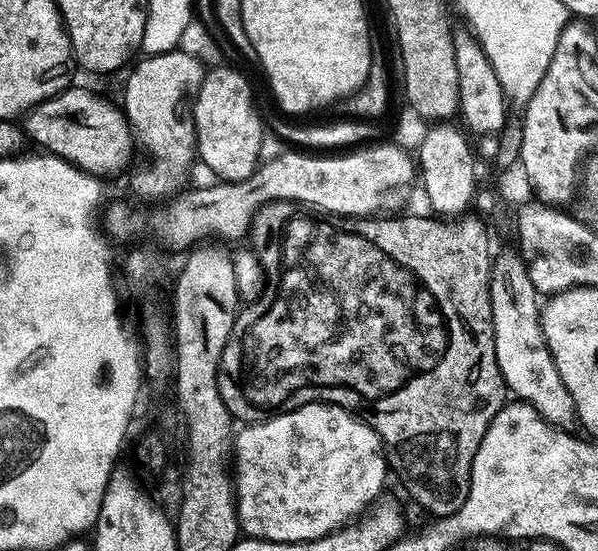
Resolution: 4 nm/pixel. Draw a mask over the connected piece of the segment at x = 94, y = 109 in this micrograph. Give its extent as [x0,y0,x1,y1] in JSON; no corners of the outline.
[21,87,129,175]

